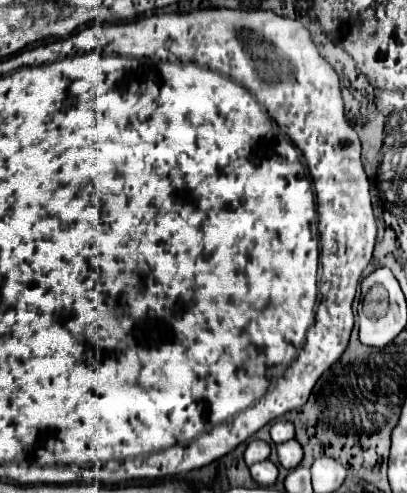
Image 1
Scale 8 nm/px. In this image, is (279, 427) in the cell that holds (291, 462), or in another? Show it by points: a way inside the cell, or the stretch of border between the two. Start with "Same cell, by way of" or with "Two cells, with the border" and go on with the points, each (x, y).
Two cells, with the border (275, 445), (285, 443), (286, 441), (295, 438)

